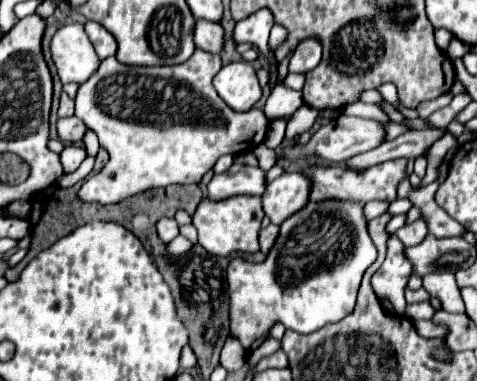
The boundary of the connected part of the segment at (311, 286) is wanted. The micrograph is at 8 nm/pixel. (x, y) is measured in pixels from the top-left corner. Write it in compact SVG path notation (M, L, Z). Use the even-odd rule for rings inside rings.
M309 202L305 212L297 212L297 216L291 216L285 224L281 224L281 236L265 262L249 264L235 258L229 264L227 284L231 300L231 334L239 338L247 352L251 352L267 338L269 328L275 322L281 322L285 328L299 334L311 334L325 324L339 322L353 310L363 272L375 258L377 250L367 234L363 206ZM335 220L341 220L347 236L351 238L351 250L339 264L329 262L325 254L317 254L317 238L327 234Z

